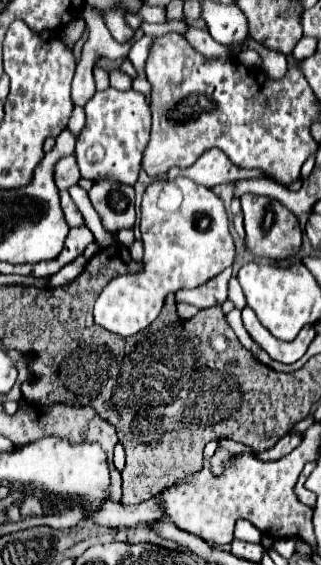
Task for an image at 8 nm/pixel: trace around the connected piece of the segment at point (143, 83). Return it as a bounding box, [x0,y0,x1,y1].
[133,68,151,96]

